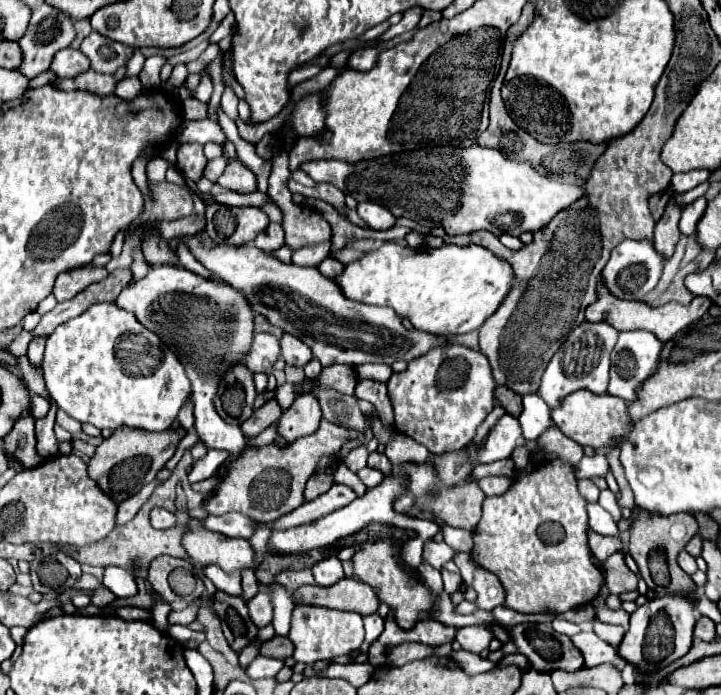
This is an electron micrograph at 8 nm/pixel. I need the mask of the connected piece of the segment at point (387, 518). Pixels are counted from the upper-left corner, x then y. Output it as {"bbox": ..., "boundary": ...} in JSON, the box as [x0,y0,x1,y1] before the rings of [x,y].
{"bbox":[268,475,440,568],"boundary":[[[388,475],[378,487],[368,489],[364,497],[358,497],[350,505],[346,505],[342,509],[336,509],[334,513],[328,513],[326,517],[314,521],[314,525],[300,525],[298,529],[284,529],[282,533],[272,533],[270,539],[268,539],[268,553],[270,555],[298,555],[302,551],[328,547],[330,543],[334,543],[334,541],[338,541],[342,537],[348,537],[352,533],[360,531],[368,523],[388,523],[388,525],[402,529],[412,529],[417,533],[414,542],[405,542],[401,551],[404,561],[411,567],[418,568],[422,562],[423,546],[426,539],[432,539],[440,531],[440,525],[433,520],[408,518],[407,516],[394,513],[392,503],[402,493],[404,493],[404,477],[402,475],[394,475],[394,477]]]}

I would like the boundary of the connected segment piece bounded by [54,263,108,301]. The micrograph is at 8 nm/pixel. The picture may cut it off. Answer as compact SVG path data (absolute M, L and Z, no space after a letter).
M92 263L72 269L72 271L64 271L56 277L54 297L56 297L56 301L68 301L74 295L78 295L80 291L84 291L88 285L106 279L106 275L108 275L108 271L104 267L94 267Z

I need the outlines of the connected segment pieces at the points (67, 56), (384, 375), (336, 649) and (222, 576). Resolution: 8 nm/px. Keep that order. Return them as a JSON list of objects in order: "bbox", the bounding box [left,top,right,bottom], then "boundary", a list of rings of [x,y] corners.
[{"bbox":[50,47,90,79],"boundary":[[[66,47],[66,49],[62,49],[62,51],[56,53],[54,63],[52,63],[50,69],[60,79],[64,79],[64,77],[76,77],[78,73],[90,69],[90,61],[88,61],[88,57],[82,51],[76,51],[76,49]]]},{"bbox":[354,363,392,383],"boundary":[[[376,363],[358,365],[358,367],[354,367],[354,371],[356,371],[358,379],[374,379],[374,381],[382,381],[382,383],[386,383],[392,375],[392,367],[376,365]]]},{"bbox":[288,605,364,665],"boundary":[[[298,605],[292,613],[292,629],[288,637],[294,643],[294,659],[300,663],[312,665],[316,661],[328,661],[338,655],[350,655],[358,651],[358,647],[364,643],[362,615],[350,611],[334,611],[326,607]]]},{"bbox":[204,565,242,595],"boundary":[[[208,565],[204,573],[216,585],[216,589],[220,589],[228,595],[242,595],[240,573],[226,573],[224,569],[218,569],[218,565]]]}]

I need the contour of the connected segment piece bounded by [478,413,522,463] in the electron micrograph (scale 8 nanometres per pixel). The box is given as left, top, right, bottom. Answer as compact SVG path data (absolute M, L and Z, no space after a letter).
M504 415L492 429L482 453L478 453L478 463L494 463L498 459L508 459L512 449L520 443L522 431L518 419L512 415Z

